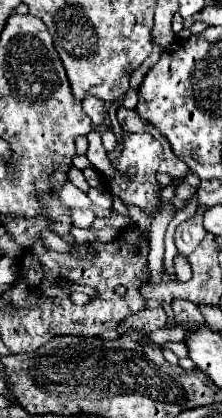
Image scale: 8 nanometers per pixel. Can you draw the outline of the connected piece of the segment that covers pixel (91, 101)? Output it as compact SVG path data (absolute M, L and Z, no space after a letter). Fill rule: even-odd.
M86 95L82 99L82 109L90 115L92 123L96 127L104 127L104 121L106 121L106 103L94 95Z

